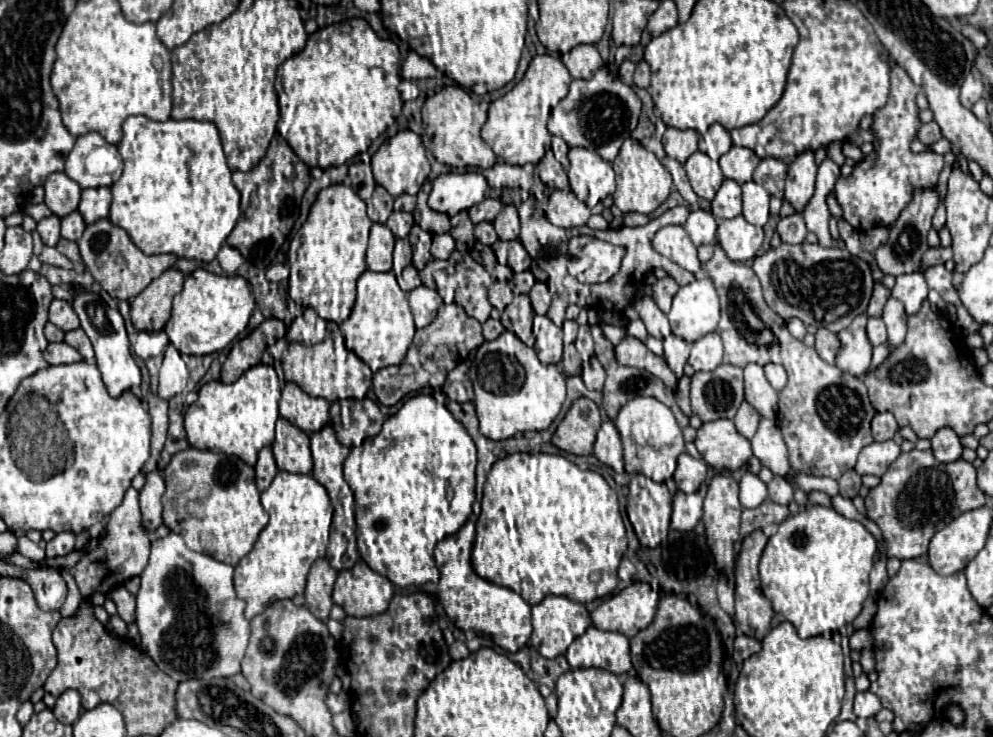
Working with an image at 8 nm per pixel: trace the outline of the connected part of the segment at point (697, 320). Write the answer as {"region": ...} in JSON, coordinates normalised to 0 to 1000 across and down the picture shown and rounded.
{"region":[[[708,374],[684,391],[672,431],[678,453],[698,467],[722,448],[724,423],[724,399],[718,388],[718,380]]]}

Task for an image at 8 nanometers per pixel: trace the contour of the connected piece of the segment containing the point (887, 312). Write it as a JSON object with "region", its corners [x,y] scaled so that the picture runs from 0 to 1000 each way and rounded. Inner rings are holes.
{"region":[[[895,404],[889,421],[889,434],[893,440],[893,450],[895,450],[895,469],[901,472],[911,461],[911,450],[913,450],[913,426],[911,426],[911,415],[907,407],[903,404]]]}

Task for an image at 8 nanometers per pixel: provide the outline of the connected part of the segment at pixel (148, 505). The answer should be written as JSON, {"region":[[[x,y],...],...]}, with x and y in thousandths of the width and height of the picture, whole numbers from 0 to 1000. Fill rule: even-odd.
{"region":[[[154,638],[148,643],[148,654],[142,665],[142,695],[144,695],[144,714],[148,719],[156,719],[164,706],[162,706],[162,695],[164,695],[164,684],[162,684],[162,673],[166,668],[166,651],[162,638]]]}

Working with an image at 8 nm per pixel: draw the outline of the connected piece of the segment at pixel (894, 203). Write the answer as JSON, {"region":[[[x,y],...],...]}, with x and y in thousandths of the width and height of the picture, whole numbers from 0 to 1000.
{"region":[[[899,92],[897,100],[897,128],[895,138],[883,149],[879,166],[879,182],[883,185],[881,206],[871,212],[869,220],[861,223],[857,239],[847,239],[839,255],[839,263],[849,282],[849,296],[865,315],[871,315],[879,307],[895,307],[903,299],[903,290],[917,269],[919,252],[942,252],[946,233],[950,231],[950,212],[940,206],[919,209],[915,204],[917,190],[925,174],[925,149],[921,144],[921,130],[927,125],[925,117],[919,117],[917,106],[907,95]]]}

